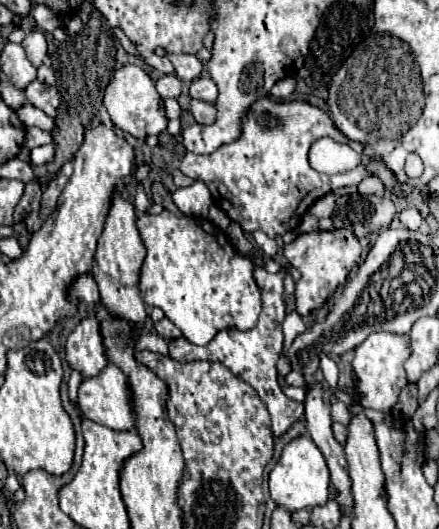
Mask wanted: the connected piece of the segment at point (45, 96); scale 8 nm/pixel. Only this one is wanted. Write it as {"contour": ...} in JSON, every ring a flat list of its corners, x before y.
{"contour":[[34,79,34,81,30,81,30,85,24,89,24,93,26,93,26,99,28,99,34,107,42,109,42,111,44,111,46,115,50,115,50,117,56,115,56,107,58,107,58,103,60,103,60,91,58,91,56,87,48,87,48,85,40,83,38,79]]}

